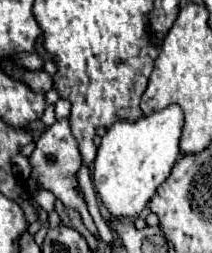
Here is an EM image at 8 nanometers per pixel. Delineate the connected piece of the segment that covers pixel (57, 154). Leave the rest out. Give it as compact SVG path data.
M59 119L55 125L51 125L43 135L41 139L37 141L37 149L33 151L33 155L29 157L31 165L33 165L33 173L31 177L33 179L39 179L39 183L43 185L43 189L51 191L57 199L63 201L65 207L73 207L81 213L83 217L83 223L87 225L87 229L97 235L97 227L87 211L87 205L83 201L83 197L75 191L77 187L77 171L81 167L81 157L79 157L79 149L77 149L77 143L69 131L69 121L67 119Z

